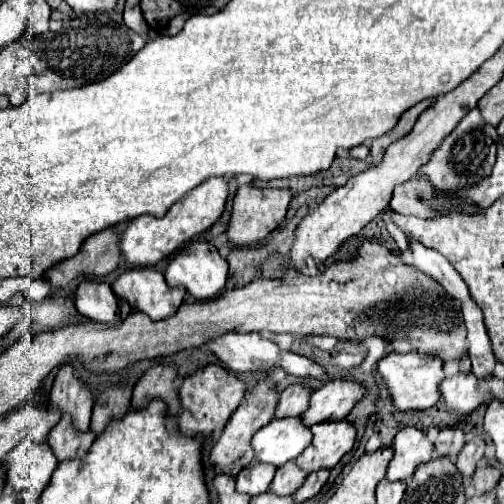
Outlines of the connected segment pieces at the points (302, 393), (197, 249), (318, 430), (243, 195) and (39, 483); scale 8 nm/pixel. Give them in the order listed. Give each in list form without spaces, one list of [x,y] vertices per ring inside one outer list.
[[[294,383],[288,385],[280,393],[280,401],[276,407],[276,417],[288,417],[288,415],[302,415],[308,409],[310,403],[310,387],[306,383]]]
[[[194,241],[190,245],[186,245],[184,249],[180,249],[168,263],[166,267],[166,283],[170,287],[182,285],[194,299],[198,301],[208,301],[212,297],[218,297],[224,291],[226,285],[226,277],[228,277],[228,263],[226,259],[220,257],[218,249],[212,243],[206,241]]]
[[[346,419],[318,423],[310,429],[314,433],[314,443],[310,443],[296,459],[298,467],[306,473],[332,469],[356,443],[356,427]]]
[[[252,183],[242,185],[234,197],[232,217],[230,217],[230,225],[228,225],[228,239],[240,247],[264,239],[272,229],[278,227],[278,223],[284,221],[290,199],[292,199],[292,191],[286,187],[262,189],[262,187],[254,187]]]
[[[24,439],[6,455],[4,467],[8,489],[34,489],[42,493],[50,485],[50,477],[58,467],[58,459],[54,457],[48,443],[34,443]]]

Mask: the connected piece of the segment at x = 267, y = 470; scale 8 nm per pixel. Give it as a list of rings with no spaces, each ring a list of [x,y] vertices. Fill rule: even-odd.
[[[252,463],[242,469],[242,473],[236,477],[236,489],[246,495],[260,495],[260,491],[266,491],[274,479],[276,467],[270,463]]]

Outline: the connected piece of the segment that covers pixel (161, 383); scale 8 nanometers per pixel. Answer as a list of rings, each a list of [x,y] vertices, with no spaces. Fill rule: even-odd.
[[[164,363],[152,365],[134,387],[132,407],[134,409],[146,407],[152,397],[158,397],[168,405],[168,415],[176,415],[180,409],[178,391],[174,387],[176,375],[178,375],[176,365],[164,365]]]

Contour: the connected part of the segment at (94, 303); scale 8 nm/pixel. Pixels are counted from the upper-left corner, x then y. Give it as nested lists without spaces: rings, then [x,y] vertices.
[[[82,281],[74,293],[74,305],[78,313],[100,323],[116,323],[130,313],[126,299],[116,297],[108,283],[98,281]]]

